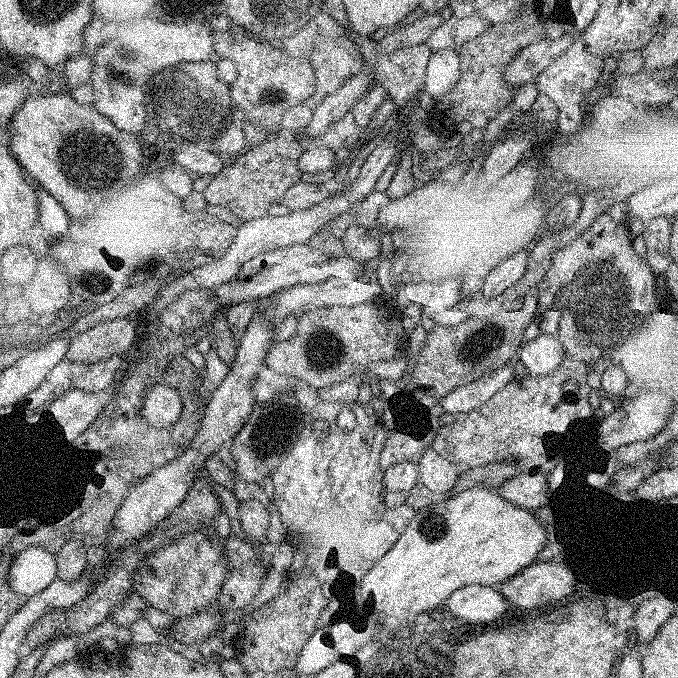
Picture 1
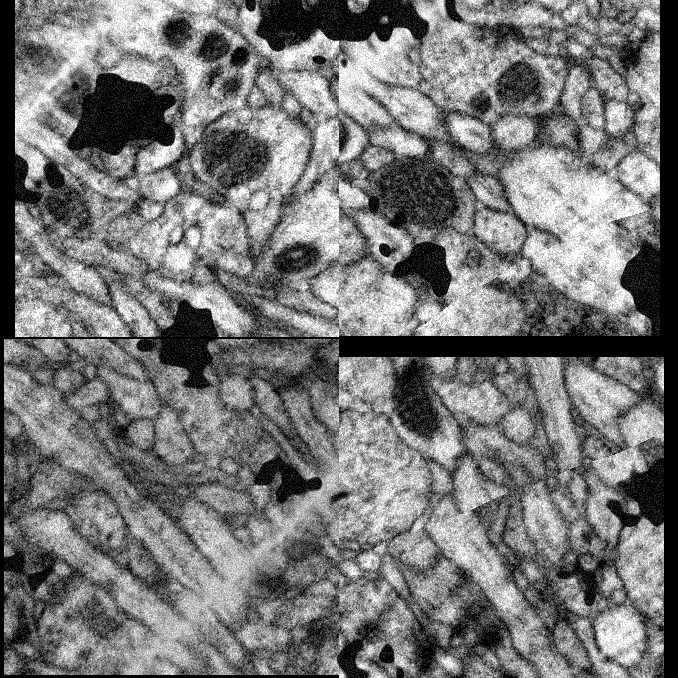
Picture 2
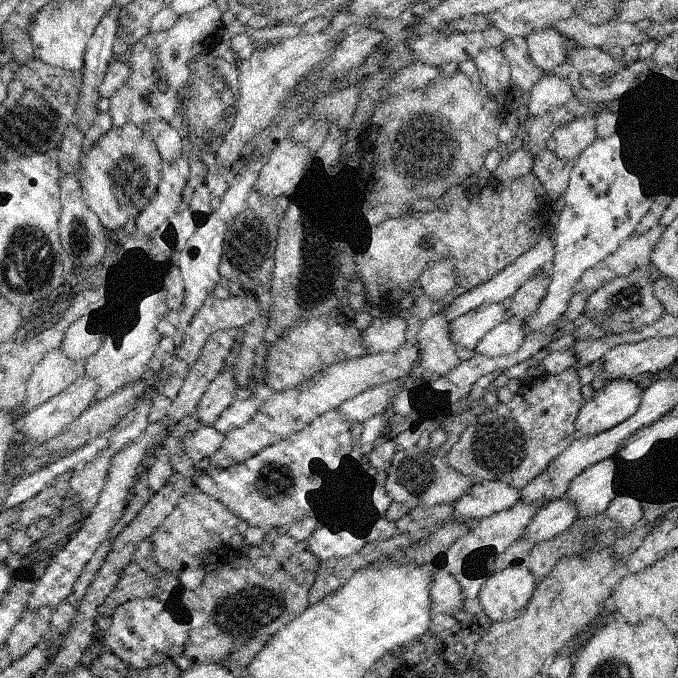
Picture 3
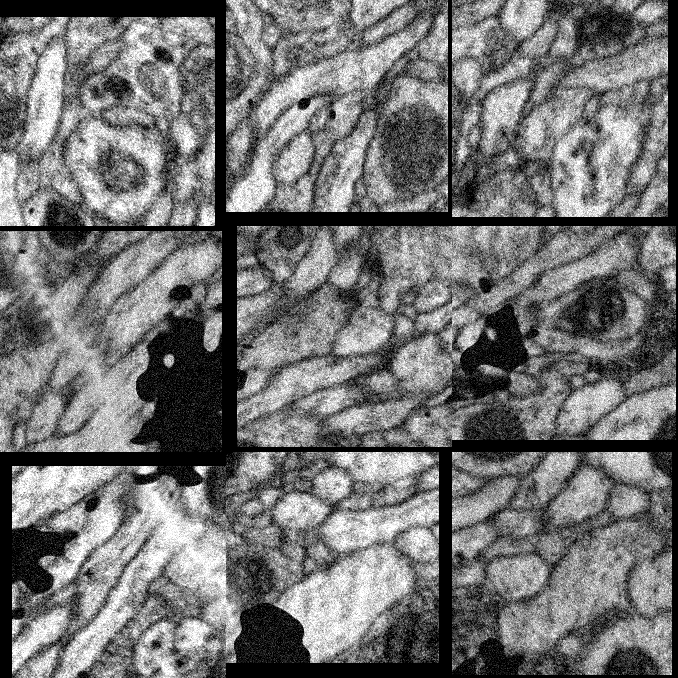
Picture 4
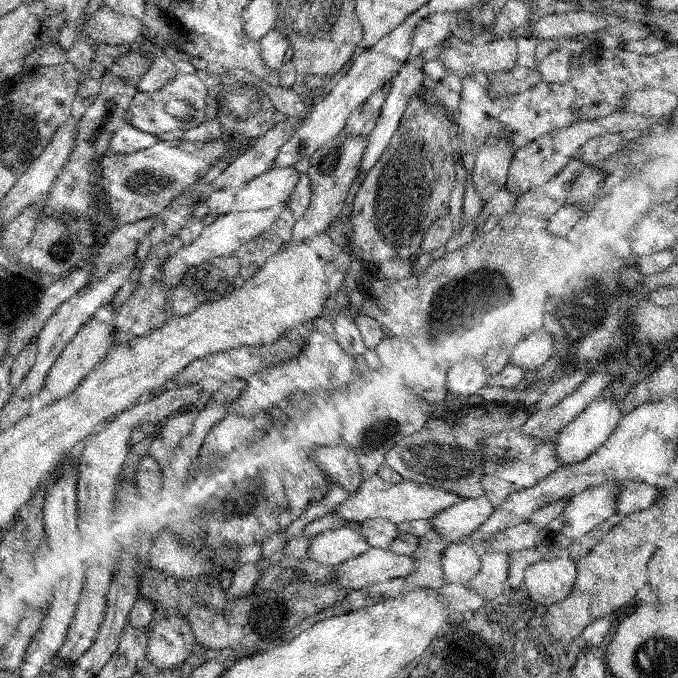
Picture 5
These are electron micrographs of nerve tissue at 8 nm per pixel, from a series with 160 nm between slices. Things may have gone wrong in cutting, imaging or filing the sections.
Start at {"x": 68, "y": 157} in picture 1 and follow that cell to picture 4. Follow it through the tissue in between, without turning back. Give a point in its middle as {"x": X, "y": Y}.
{"x": 116, "y": 167}

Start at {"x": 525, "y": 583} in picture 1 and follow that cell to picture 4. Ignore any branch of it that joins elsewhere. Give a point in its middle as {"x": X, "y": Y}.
{"x": 514, "y": 578}

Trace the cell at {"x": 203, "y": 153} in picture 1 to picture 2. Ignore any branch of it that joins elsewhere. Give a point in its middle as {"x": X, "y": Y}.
{"x": 163, "y": 151}

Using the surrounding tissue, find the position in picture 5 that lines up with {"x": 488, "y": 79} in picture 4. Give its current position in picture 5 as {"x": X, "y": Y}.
{"x": 488, "y": 99}

